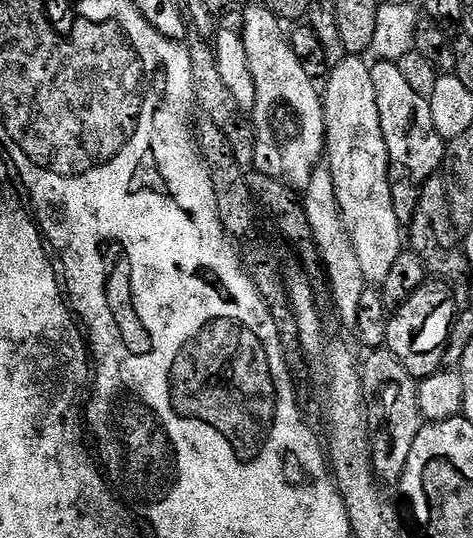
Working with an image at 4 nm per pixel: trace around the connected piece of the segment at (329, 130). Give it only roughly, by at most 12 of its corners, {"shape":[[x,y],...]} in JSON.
{"shape":[[368,63],[322,89],[326,169],[367,284],[404,249]]}

